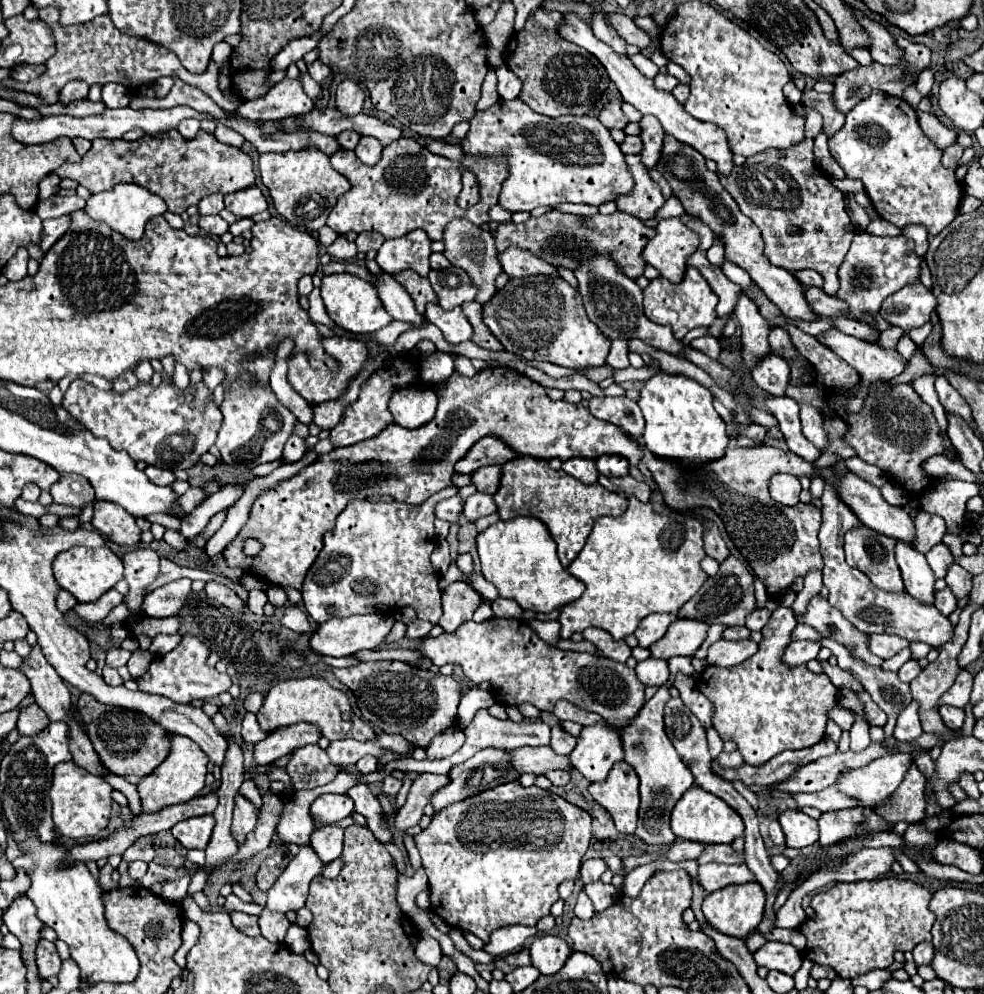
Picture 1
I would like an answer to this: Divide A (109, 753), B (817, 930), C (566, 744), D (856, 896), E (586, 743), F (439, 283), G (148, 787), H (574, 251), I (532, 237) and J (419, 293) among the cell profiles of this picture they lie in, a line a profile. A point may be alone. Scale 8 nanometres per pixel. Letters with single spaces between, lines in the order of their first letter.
A
B D
C
E
F
G
H I
J

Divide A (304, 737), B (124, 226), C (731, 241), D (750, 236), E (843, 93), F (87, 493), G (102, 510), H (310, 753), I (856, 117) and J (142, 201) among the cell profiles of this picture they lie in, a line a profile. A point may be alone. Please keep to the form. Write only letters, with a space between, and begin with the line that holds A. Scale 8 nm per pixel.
A
B J
C D
E
F
G
H
I

